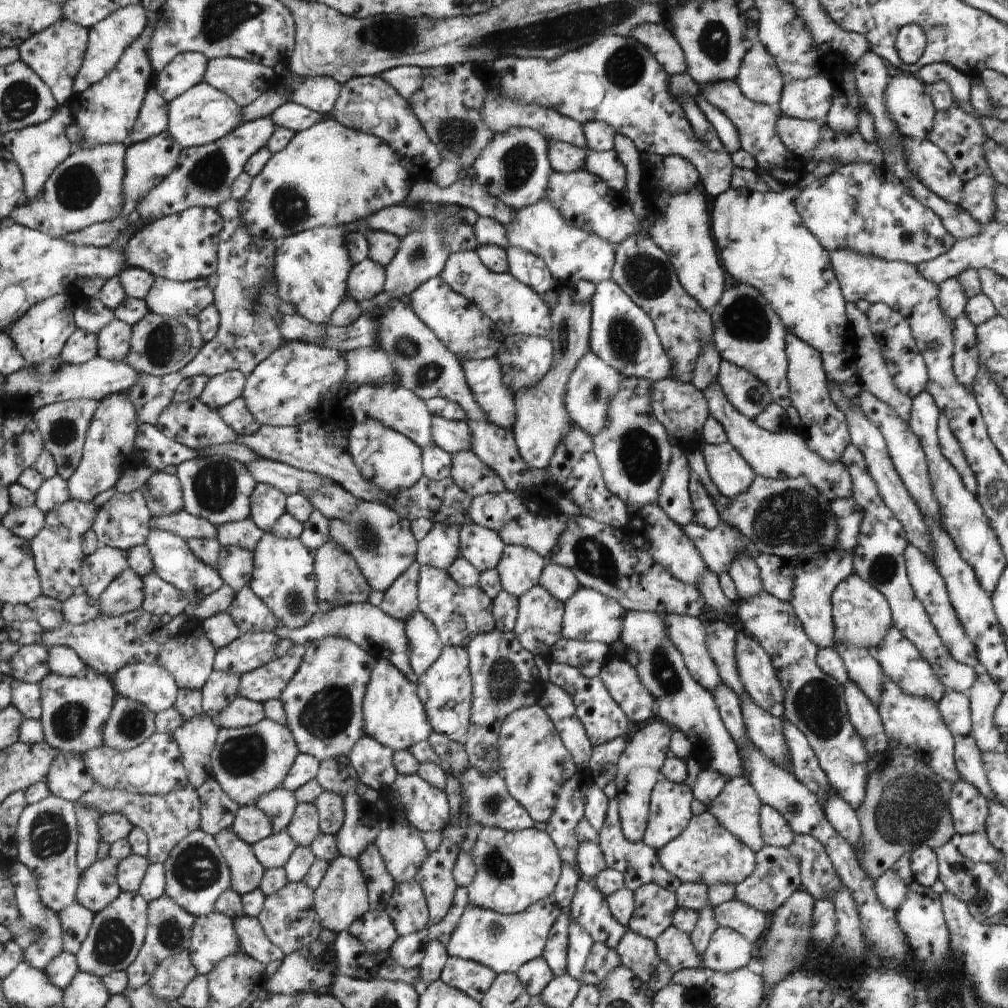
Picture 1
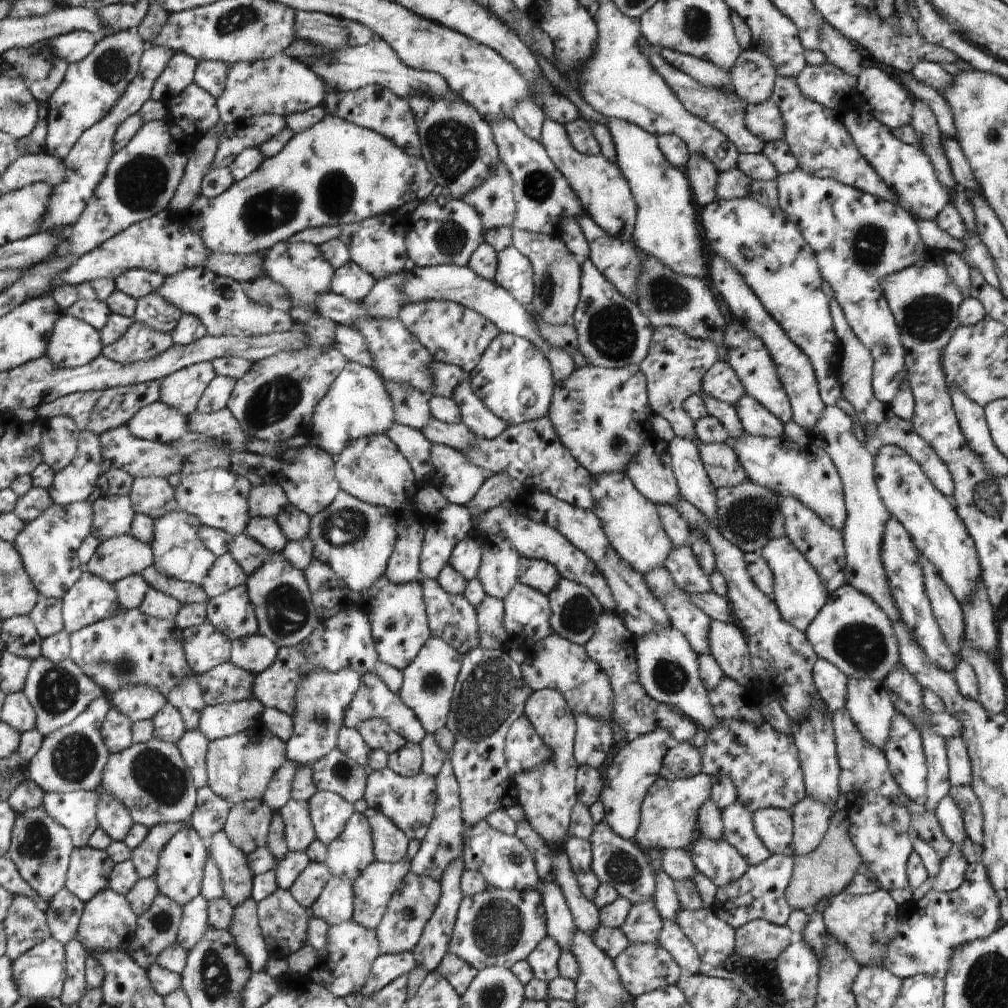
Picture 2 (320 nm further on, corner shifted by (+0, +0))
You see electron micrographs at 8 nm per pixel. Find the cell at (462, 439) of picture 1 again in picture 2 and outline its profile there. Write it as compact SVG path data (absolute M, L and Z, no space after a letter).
M396 381L386 382L386 388L394 402L396 424L422 430L432 420L429 409L429 395Z

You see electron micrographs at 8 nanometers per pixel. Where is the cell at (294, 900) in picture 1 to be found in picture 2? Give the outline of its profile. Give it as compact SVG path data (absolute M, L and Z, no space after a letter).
M278 887L270 896L257 903L257 917L262 936L264 937L269 956L282 960L289 954L296 952L308 942L308 926L312 910L303 907L290 894L290 891Z

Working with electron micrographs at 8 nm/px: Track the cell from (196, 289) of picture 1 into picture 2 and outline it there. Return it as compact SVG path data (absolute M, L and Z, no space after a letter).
M150 293L137 299L136 312L132 318L154 330L171 333L181 317L182 310L170 304L159 293Z

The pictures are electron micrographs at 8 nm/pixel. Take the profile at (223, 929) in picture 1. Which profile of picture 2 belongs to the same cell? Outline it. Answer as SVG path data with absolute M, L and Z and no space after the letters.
M200 894L182 907L183 911L177 932L177 944L187 950L187 952L196 948L198 942L202 941L204 934L210 928L209 905L209 900Z

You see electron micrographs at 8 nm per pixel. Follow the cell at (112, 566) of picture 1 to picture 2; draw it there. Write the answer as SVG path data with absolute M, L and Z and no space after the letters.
M128 532L101 541L86 570L114 584L130 575L142 574L154 561L152 546Z

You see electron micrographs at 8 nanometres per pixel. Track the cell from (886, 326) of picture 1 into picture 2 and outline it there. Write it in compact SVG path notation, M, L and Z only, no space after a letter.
M794 169L775 178L779 192L779 208L790 222L794 222L806 242L818 250L818 262L822 262L822 278L830 284L833 297L850 325L857 339L871 352L873 362L873 395L885 405L890 405L898 392L900 383L906 379L905 354L898 327L890 310L887 298L881 288L882 281L892 273L900 272L920 258L929 256L929 249L920 238L916 218L900 205L883 201L881 198L862 193L853 186L848 186L834 179L823 179L817 175Z

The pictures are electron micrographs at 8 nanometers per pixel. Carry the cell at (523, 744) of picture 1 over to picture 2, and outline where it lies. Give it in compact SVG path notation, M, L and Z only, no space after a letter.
M522 716L514 722L505 741L505 762L513 776L529 772L552 756L553 752L537 734L529 719Z

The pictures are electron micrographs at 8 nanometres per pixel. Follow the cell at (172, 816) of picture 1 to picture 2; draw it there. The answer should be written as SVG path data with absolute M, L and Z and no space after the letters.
M166 823L153 826L149 829L146 838L131 851L131 861L134 863L139 878L154 877L159 865L159 856L172 835L184 823Z

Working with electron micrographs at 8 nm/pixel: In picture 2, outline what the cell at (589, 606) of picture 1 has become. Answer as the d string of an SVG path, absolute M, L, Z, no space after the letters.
M561 579L549 598L553 632L570 642L585 645L597 628L602 612L601 602L595 594L580 583Z

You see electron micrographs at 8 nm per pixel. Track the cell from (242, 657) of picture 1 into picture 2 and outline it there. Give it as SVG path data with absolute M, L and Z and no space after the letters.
M260 633L234 639L231 643L230 662L254 675L270 668L276 660L278 647Z

